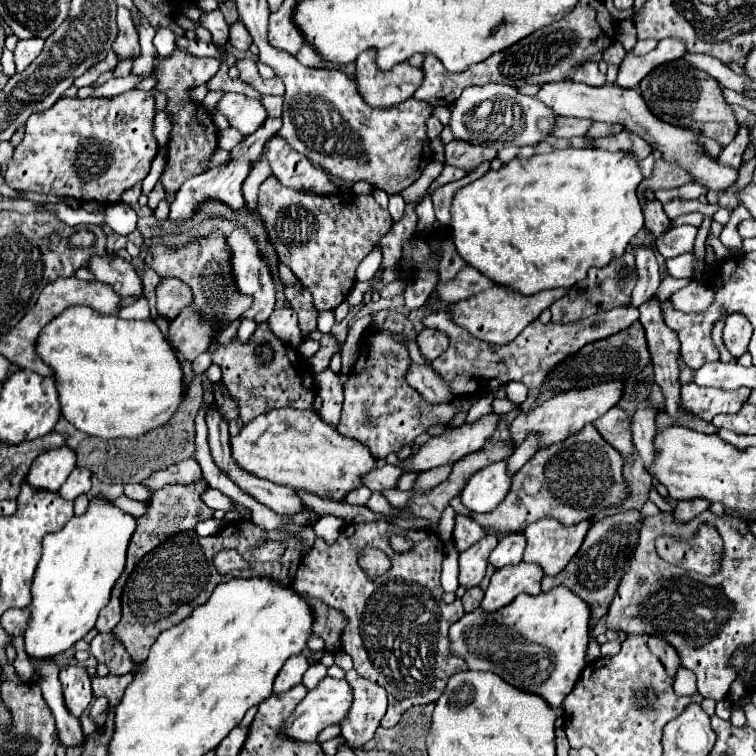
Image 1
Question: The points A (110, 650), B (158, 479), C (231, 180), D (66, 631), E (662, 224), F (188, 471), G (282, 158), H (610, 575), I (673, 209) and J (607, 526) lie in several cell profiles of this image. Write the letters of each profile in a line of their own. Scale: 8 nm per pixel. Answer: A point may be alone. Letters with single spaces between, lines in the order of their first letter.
A
B F
C
D
E
G
H J
I

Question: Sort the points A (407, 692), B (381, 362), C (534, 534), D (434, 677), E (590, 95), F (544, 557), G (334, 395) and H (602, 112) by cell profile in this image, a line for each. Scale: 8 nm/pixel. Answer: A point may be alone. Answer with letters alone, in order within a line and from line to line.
A D
B
C F
E H
G

